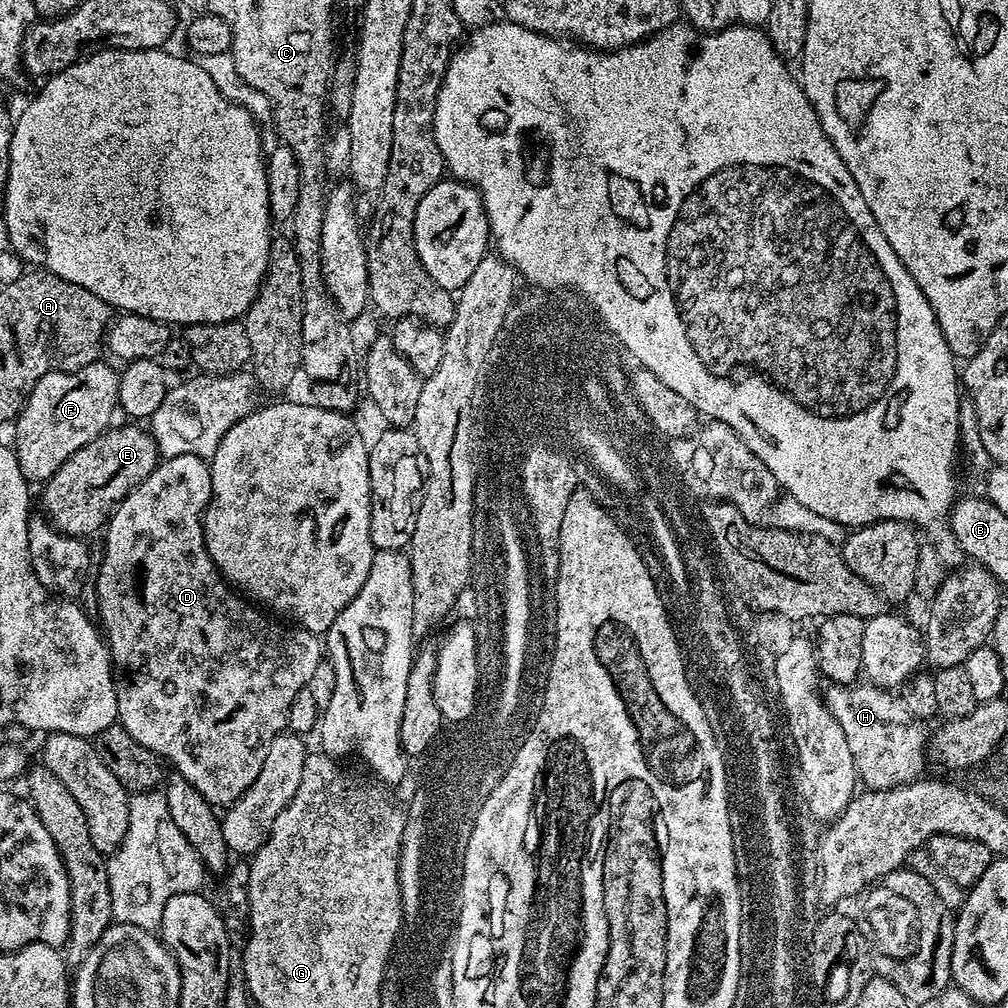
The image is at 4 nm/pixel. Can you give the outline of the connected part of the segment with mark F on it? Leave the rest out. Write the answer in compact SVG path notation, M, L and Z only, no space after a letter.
M99 360L74 372L47 372L35 384L23 410L14 422L16 460L19 462L19 468L22 470L25 480L29 483L47 482L74 452L92 442L111 427L112 416L117 413L119 407L120 374L118 370L115 371L105 362Z

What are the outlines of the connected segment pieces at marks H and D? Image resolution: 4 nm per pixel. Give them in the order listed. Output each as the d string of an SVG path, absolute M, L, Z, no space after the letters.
M859 686L829 687L826 707L832 713L832 719L838 722L842 734L852 751L852 759L862 769L862 784L865 789L890 789L900 785L911 784L921 775L920 767L924 764L924 748L926 752L926 736L916 720L902 713L899 703L891 691L875 686L858 688Z
M184 454L182 456L169 456L167 458L161 459L157 463L155 472L150 473L150 475L145 478L145 480L131 492L127 498L124 499L123 503L118 505L116 511L109 516L106 531L103 533L104 536L104 562L99 563L98 573L94 578L94 588L96 584L96 604L98 607L104 611L104 624L102 623L103 631L106 633L106 643L110 649L110 655L114 661L115 667L120 668L124 671L124 677L121 675L118 680L118 710L120 711L118 720L119 723L124 725L124 729L128 731L134 739L138 742L142 742L142 746L146 746L150 751L156 753L157 756L163 758L169 765L173 764L175 771L180 773L182 778L186 779L188 782L192 783L200 792L204 795L209 803L213 806L231 806L236 803L237 800L244 794L245 791L253 782L258 778L260 771L262 770L266 758L268 757L268 751L270 746L274 742L276 736L281 735L289 727L288 719L290 718L291 708L293 705L300 700L304 687L311 682L312 679L316 676L316 671L320 668L320 652L322 656L322 640L319 635L315 632L307 632L304 628L299 626L289 626L287 623L281 622L279 619L273 618L271 615L265 614L255 603L249 602L239 591L233 590L228 581L224 579L220 574L220 569L217 568L216 563L212 561L211 554L208 553L208 546L204 541L204 514L208 511L208 504L212 501L212 469L210 467L209 461L198 458L192 454Z

